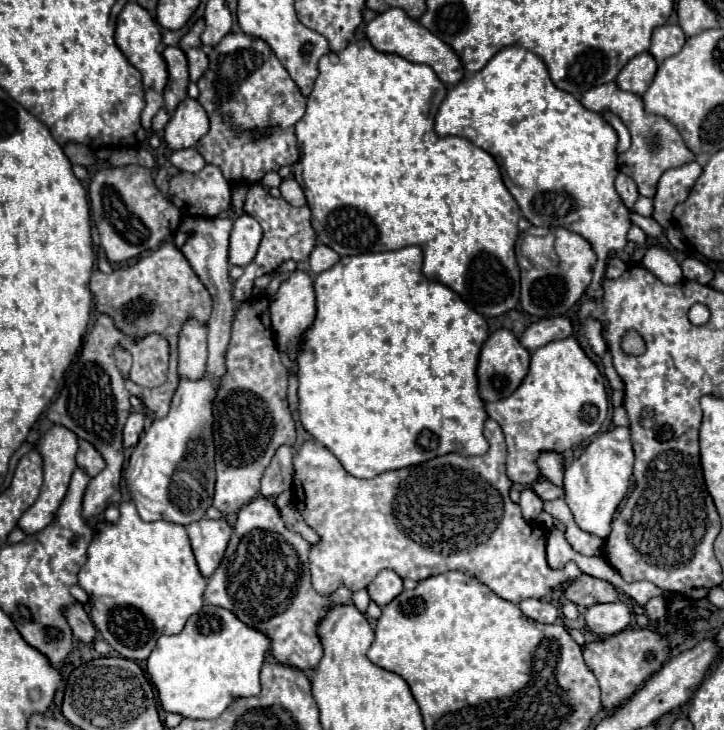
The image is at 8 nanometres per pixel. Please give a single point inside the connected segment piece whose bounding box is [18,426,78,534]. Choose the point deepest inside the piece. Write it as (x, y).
(58, 446)

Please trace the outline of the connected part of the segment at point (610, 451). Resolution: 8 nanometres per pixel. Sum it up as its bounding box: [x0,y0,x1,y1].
[564,426,634,538]

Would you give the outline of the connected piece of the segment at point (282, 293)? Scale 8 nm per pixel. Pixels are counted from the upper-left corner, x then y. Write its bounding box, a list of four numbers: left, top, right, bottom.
[270,270,316,352]

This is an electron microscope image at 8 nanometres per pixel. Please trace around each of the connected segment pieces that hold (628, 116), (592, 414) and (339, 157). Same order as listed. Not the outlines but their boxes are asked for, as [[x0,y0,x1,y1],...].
[[582,82,694,198],[484,336,608,484],[292,38,522,318]]

